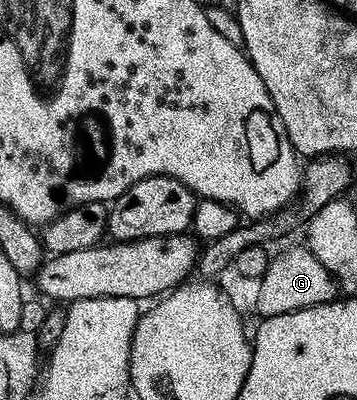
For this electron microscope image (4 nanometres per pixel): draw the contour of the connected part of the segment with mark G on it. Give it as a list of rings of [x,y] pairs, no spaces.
[[[287,249],[280,257],[270,258],[270,265],[263,277],[257,281],[259,290],[255,293],[255,309],[260,318],[273,315],[285,315],[293,311],[301,311],[305,307],[317,307],[321,303],[329,303],[340,296],[341,290],[335,284],[333,275],[325,271],[325,266],[310,249]]]

